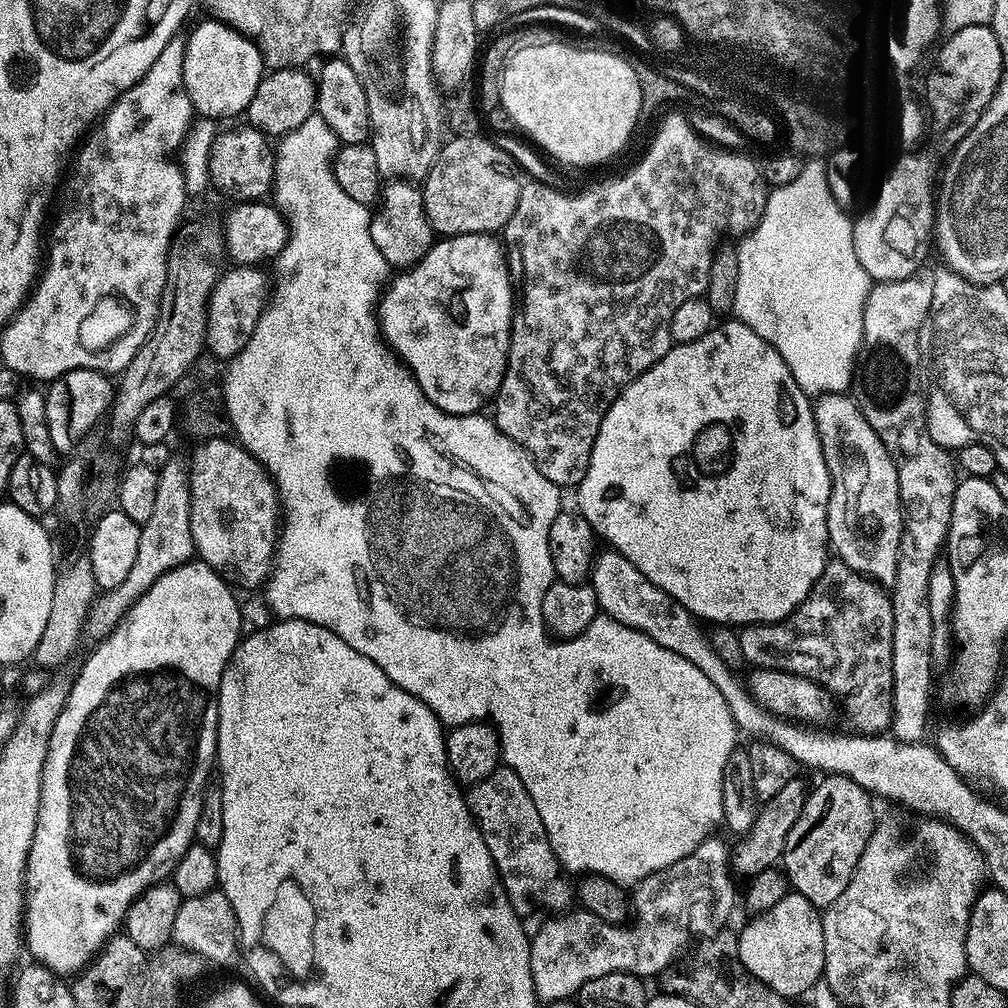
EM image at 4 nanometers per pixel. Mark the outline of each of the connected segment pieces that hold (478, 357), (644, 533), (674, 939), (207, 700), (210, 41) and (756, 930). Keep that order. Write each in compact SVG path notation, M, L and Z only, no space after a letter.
M483 232L482 234L462 234L440 238L432 245L432 249L411 268L397 271L387 281L382 295L378 300L378 323L380 335L387 347L398 357L401 364L412 373L422 394L434 406L438 406L451 416L474 416L481 411L484 403L491 401L500 389L504 377L504 367L508 364L508 343L512 337L512 318L514 315L514 284L510 279L510 269L506 263L506 252L501 241L495 235Z
M717 323L709 332L702 334L702 338L694 338L694 342L673 343L657 364L623 388L620 397L602 418L598 438L592 447L588 473L574 492L575 507L586 518L593 533L608 543L605 545L630 558L630 562L634 562L634 566L638 566L654 586L666 590L670 598L682 602L682 606L701 621L713 620L716 624L735 626L772 624L776 620L784 620L800 607L829 562L828 503L832 479L822 454L814 404L808 393L794 382L794 374L790 374L790 366L782 362L782 354L778 354L778 350L756 339L744 324L731 323Z
M716 839L704 840L685 858L635 885L632 892L635 925L630 928L604 922L585 910L545 919L548 921L530 940L530 970L537 997L549 1002L575 997L590 978L602 978L602 974L611 972L657 977L673 961L687 955L695 940L719 935L725 929L735 900L737 903L738 890L736 894L729 845Z
M193 558L185 563L178 565L174 570L170 570L166 574L162 574L158 578L158 582L154 582L154 586L150 586L150 590L146 590L146 594L139 596L130 606L130 610L120 620L120 624L114 631L99 641L100 644L88 656L88 661L80 668L80 673L75 673L72 687L66 693L64 709L58 714L58 718L54 722L54 730L50 734L50 742L48 743L48 757L44 763L42 770L42 794L40 795L40 809L38 810L38 822L34 838L32 839L32 848L28 852L28 870L26 873L26 948L32 951L31 959L49 968L51 972L57 974L65 974L64 972L72 972L76 974L81 968L103 947L105 941L110 937L117 935L121 931L124 923L124 915L130 910L130 906L137 897L141 896L147 888L151 888L161 882L167 881L171 877L172 870L176 863L182 858L182 854L186 854L186 850L195 841L196 827L198 826L198 814L202 810L202 798L204 797L204 787L208 785L208 781L214 772L216 764L216 723L220 717L220 683L222 682L222 674L228 665L228 659L234 654L236 645L242 639L242 631L240 632L240 604L236 601L237 593L234 591L233 585L229 584L224 577L205 564L199 558Z
M207 18L192 33L187 33L184 45L186 58L182 62L184 89L197 117L228 120L244 114L254 92L266 75L266 65L255 40L215 18Z
M788 890L782 902L770 906L762 914L751 917L736 936L736 949L744 969L748 971L753 980L762 982L765 988L774 990L786 998L792 996L803 997L824 975L824 939L822 938L822 912L810 902L810 898L802 898L794 890Z

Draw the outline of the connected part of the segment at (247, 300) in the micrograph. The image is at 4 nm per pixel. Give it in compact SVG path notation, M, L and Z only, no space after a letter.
M242 264L230 268L221 275L220 281L212 291L212 297L208 299L208 321L204 342L207 351L217 358L234 357L244 349L246 342L250 342L250 334L254 334L270 300L270 278L268 282L263 267Z

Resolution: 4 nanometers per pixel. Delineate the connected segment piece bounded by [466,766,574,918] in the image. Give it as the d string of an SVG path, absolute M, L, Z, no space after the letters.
M507 766L495 768L482 782L467 789L468 809L494 858L494 866L500 875L502 886L510 898L510 906L521 918L528 918L535 912L560 914L574 904L574 884L563 880L560 859L546 838L546 826L538 815L538 806L530 798L530 790L522 786L522 778Z

